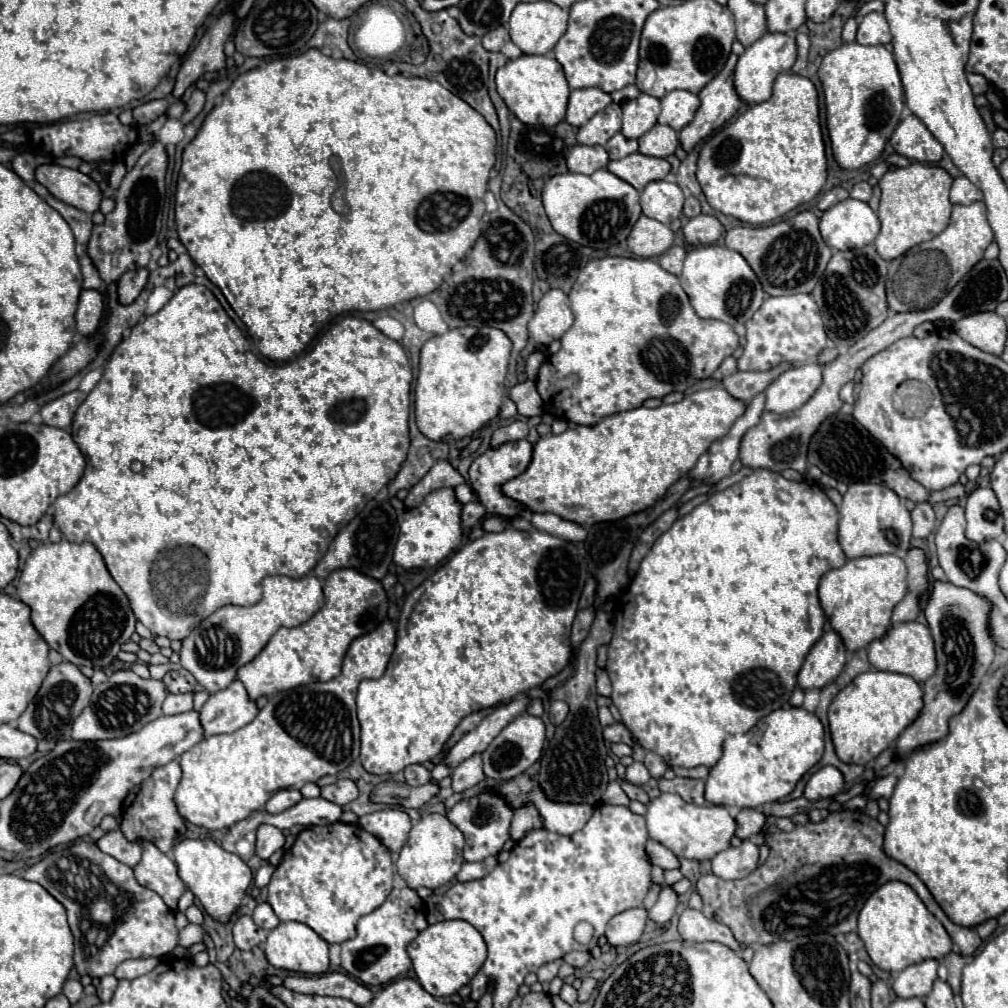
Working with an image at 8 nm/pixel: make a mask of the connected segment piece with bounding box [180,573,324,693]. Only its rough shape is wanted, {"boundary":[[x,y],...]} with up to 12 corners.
{"boundary":[[264,579],[250,607],[226,605],[184,641],[180,665],[226,689],[280,627],[324,605],[320,581]]}

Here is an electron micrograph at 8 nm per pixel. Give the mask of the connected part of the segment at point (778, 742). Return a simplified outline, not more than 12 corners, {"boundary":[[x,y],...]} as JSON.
{"boundary":[[776,709],[724,741],[706,801],[780,801],[820,761],[824,727]]}

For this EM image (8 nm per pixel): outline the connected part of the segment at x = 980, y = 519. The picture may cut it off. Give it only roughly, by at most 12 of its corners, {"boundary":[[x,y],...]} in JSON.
{"boundary":[[990,487],[966,501],[966,537],[986,543],[1004,533]]}

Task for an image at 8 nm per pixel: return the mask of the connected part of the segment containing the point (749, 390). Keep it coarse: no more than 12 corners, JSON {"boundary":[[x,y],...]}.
{"boundary":[[788,363],[766,373],[738,371],[722,379],[722,387],[748,403],[756,393],[788,369]]}

